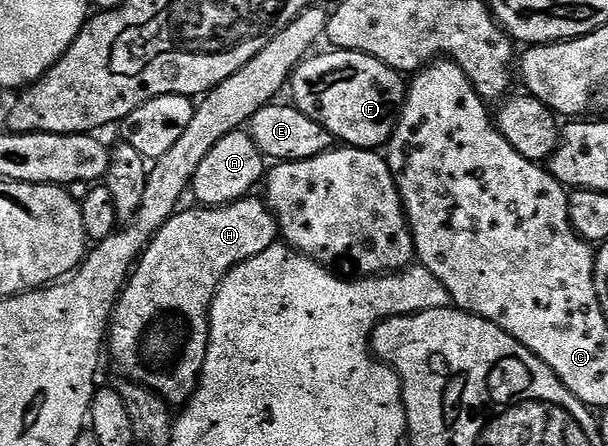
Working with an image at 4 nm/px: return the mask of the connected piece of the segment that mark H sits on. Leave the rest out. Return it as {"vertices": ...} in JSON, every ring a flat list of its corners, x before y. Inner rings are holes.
{"vertices":[[244,197,238,199,235,203,224,203,221,207,203,207,195,209,199,211,184,211,171,216,166,224,159,230,154,239,146,244,145,250,138,260,137,266,134,268,133,274,128,278,114,308,109,324,109,355,111,351,111,359,115,362,115,367,124,375,124,380,130,381,132,384,139,384,156,395,162,396,164,400,171,399,186,400,188,396,194,392,199,378,199,372,203,369,204,352,201,350,207,345,207,328,209,326,209,312,211,309,211,299,215,295,215,288,222,281,223,276,227,274,231,268,243,263,247,259,257,257,265,249,269,249,277,239,277,224,275,216,272,215,270,207,262,198]]}

